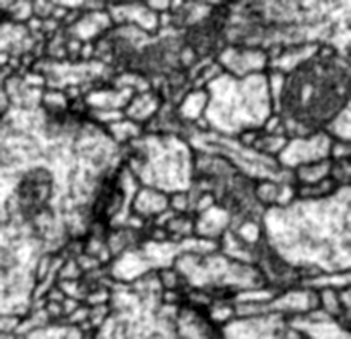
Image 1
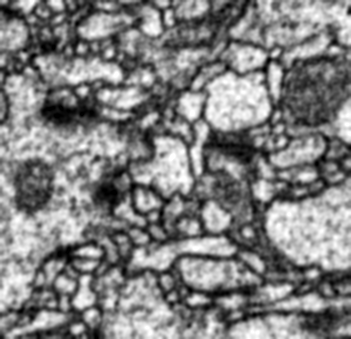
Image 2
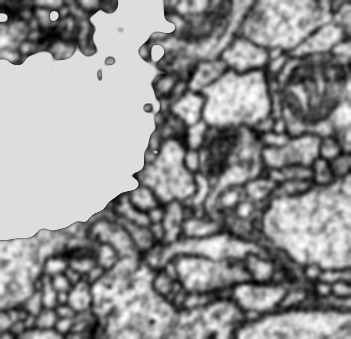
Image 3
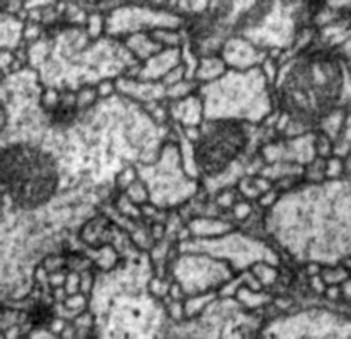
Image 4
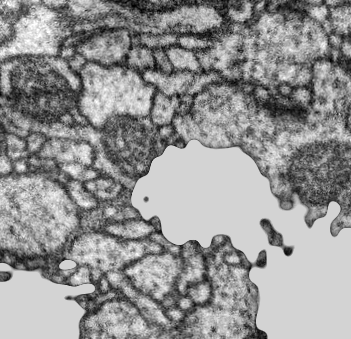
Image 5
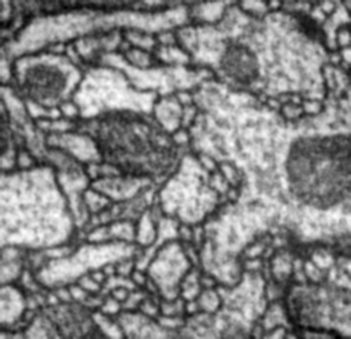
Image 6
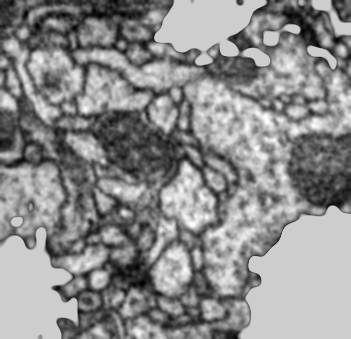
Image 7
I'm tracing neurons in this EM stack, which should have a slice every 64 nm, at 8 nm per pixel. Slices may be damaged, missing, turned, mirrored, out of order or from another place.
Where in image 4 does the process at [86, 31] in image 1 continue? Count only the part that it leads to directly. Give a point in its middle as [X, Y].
[125, 20]

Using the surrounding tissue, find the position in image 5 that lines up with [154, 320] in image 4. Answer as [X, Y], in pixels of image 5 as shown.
[200, 321]

